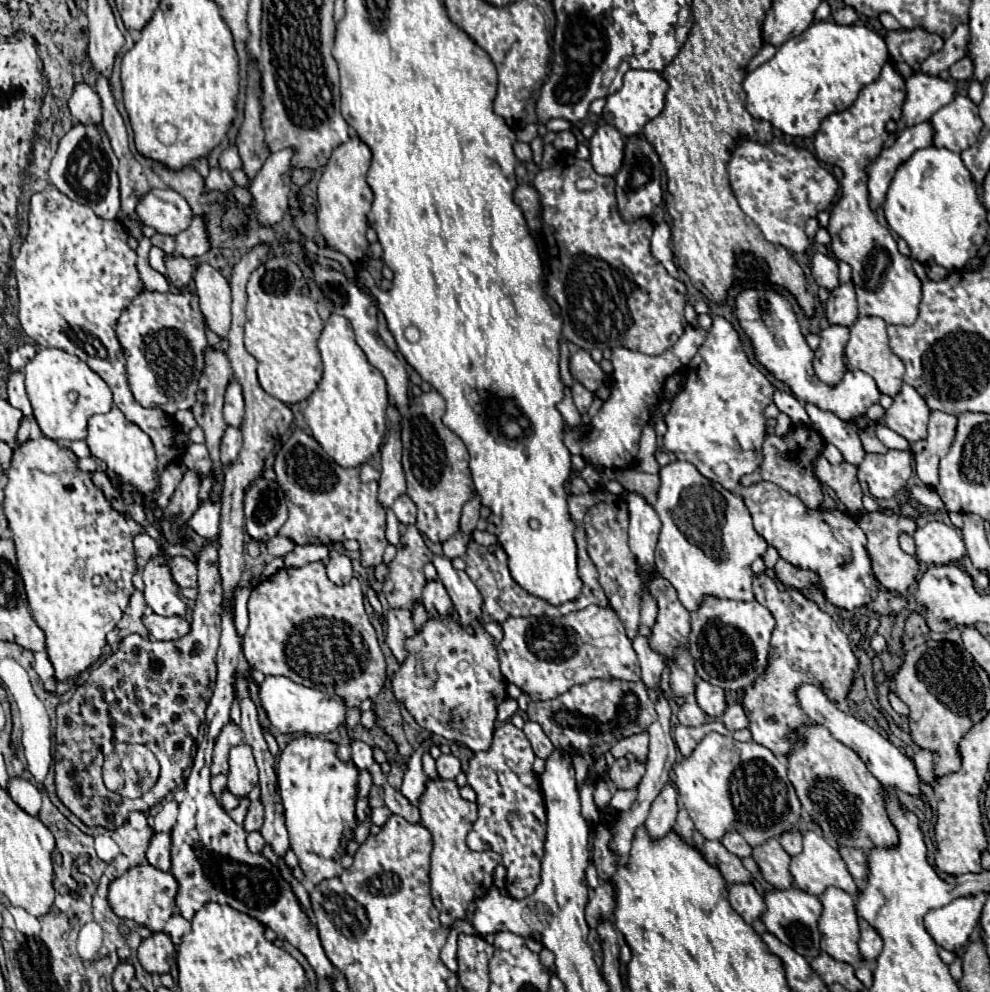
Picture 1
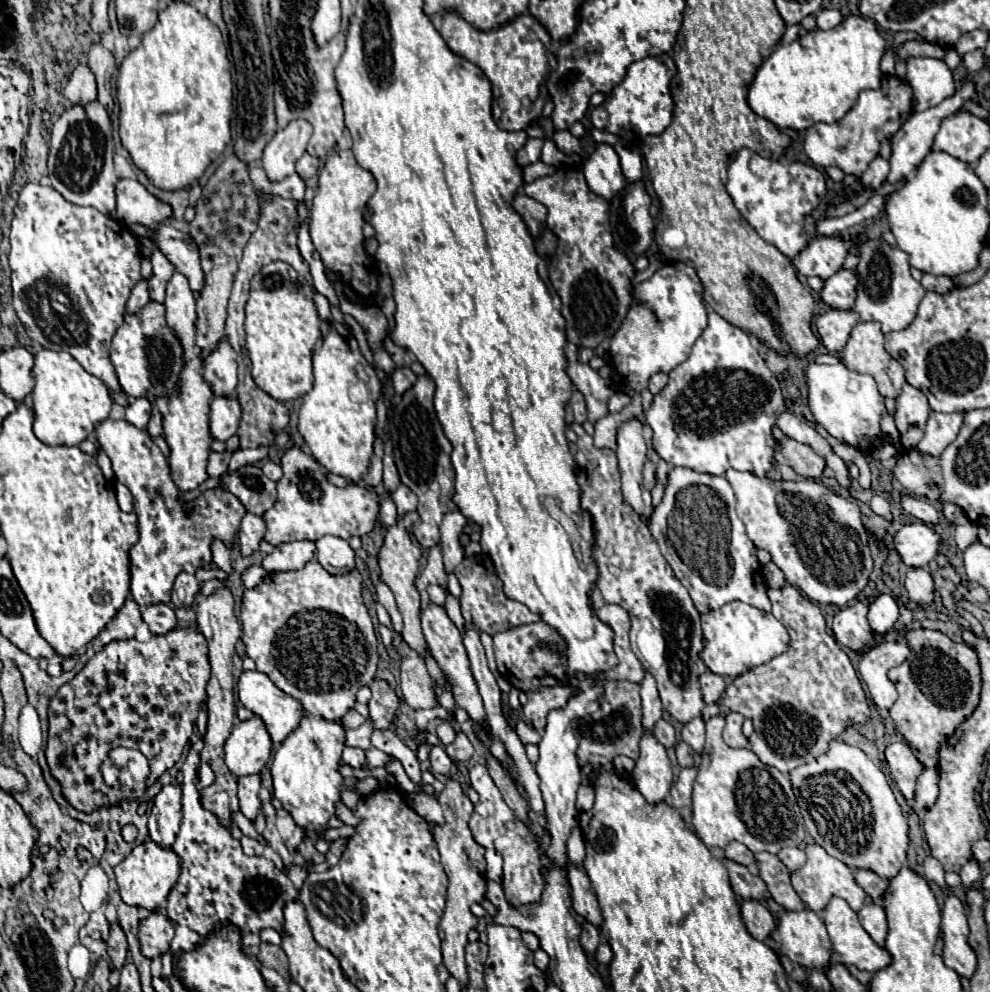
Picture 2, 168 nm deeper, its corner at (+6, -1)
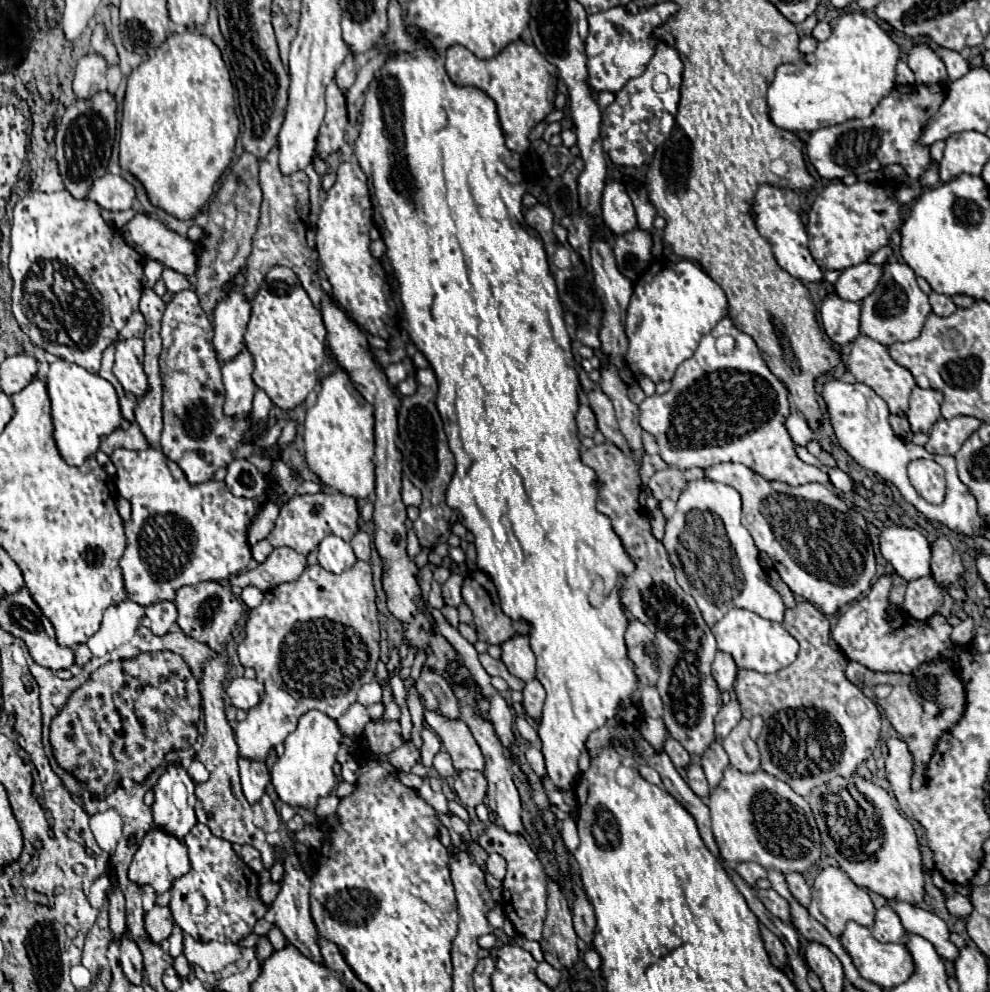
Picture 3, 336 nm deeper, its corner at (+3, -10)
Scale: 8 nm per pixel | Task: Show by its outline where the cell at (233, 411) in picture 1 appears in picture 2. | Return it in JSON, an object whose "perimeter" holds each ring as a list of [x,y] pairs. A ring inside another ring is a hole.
{"perimeter":[[[226,339],[220,341],[218,349],[210,353],[204,365],[204,379],[214,387],[216,397],[234,397],[236,395],[236,383],[238,383],[238,367],[236,367],[236,355],[232,347],[226,343]]]}

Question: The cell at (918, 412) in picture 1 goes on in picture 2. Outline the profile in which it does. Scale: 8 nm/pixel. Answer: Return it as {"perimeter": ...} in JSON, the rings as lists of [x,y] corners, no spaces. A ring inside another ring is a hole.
{"perimeter":[[[904,385],[902,393],[896,397],[896,427],[900,433],[906,433],[910,427],[924,429],[930,415],[930,405],[922,391],[914,389],[912,385]]]}

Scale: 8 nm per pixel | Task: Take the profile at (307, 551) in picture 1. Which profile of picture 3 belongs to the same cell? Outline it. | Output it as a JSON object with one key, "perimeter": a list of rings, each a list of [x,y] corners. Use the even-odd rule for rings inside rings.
{"perimeter":[[[275,548],[265,562],[257,564],[257,568],[233,576],[231,584],[237,584],[241,588],[255,586],[267,592],[269,588],[275,588],[283,582],[297,580],[305,570],[305,566],[307,566],[307,558],[303,554],[297,554],[291,548]]]}

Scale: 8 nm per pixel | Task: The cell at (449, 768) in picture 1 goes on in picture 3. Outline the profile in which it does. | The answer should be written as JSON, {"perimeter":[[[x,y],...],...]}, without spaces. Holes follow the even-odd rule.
{"perimeter":[[[441,750],[441,752],[435,754],[435,758],[433,758],[433,768],[435,768],[435,772],[437,772],[439,776],[443,776],[443,778],[457,774],[455,768],[453,768],[453,762],[449,760],[449,754],[447,754],[445,750]]]}

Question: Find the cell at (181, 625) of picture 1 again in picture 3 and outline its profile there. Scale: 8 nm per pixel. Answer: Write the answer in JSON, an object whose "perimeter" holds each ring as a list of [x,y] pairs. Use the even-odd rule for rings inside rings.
{"perimeter":[[[169,600],[151,604],[151,606],[147,606],[147,618],[151,622],[151,626],[149,626],[151,632],[155,636],[163,636],[175,624],[175,620],[177,620],[177,608]]]}

